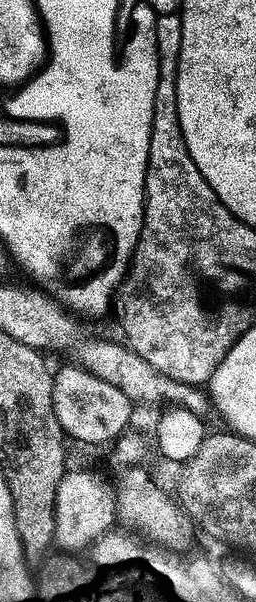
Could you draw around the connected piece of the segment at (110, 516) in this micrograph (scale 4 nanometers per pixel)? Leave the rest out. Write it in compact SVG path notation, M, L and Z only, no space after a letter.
M67 470L65 477L60 481L60 489L56 493L54 513L56 517L54 545L57 550L66 553L71 550L71 545L91 544L117 524L115 488L110 488L108 480L101 479L90 471Z

